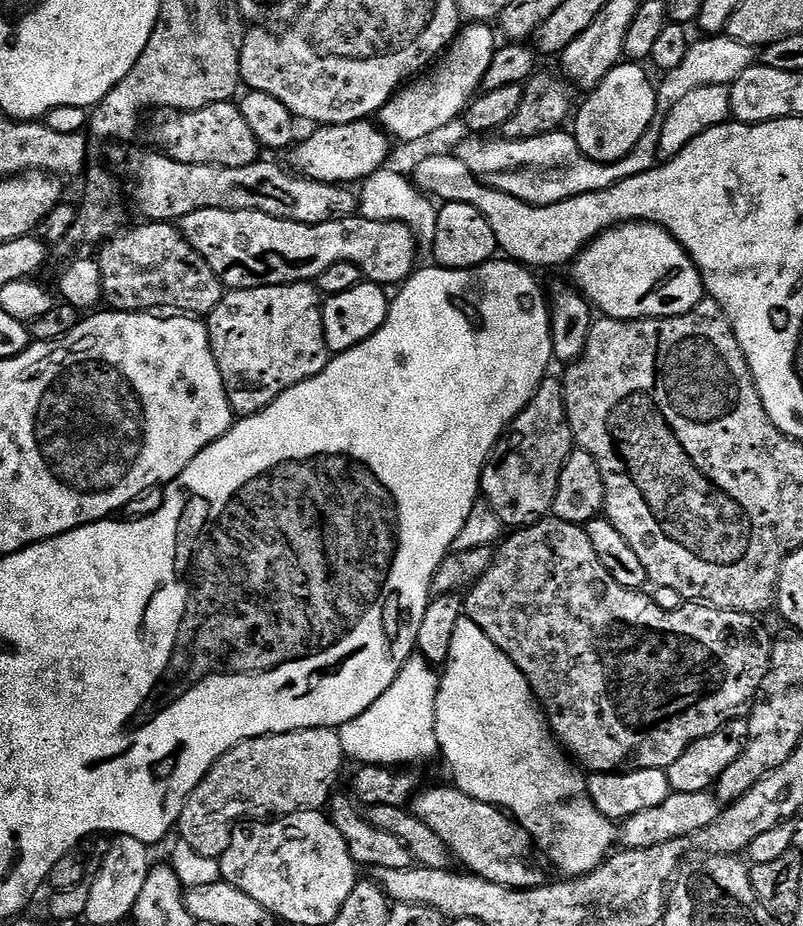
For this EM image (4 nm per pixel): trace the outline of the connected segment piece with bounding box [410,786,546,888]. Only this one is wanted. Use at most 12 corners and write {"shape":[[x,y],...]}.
{"shape":[[455,786],[410,811],[471,875],[543,886],[532,835],[503,808]]}

